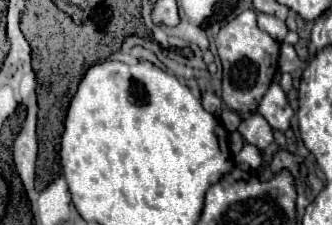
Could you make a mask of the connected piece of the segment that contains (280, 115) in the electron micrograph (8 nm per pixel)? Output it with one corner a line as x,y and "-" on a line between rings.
271,83
271,87
263,95
263,99
259,101
259,107
257,107
255,113
263,115
273,129
285,131
289,127
293,109
289,107
287,97
285,97
285,93
283,93
279,83

